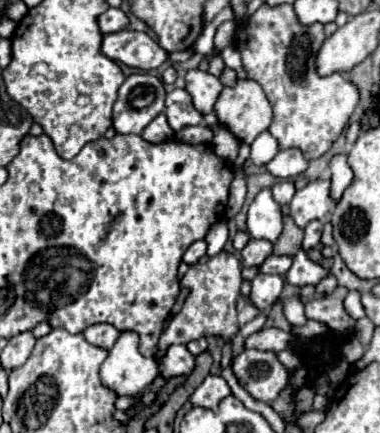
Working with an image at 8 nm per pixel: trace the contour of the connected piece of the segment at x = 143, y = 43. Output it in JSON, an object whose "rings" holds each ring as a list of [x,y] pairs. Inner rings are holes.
{"rings":[[[121,30],[107,36],[111,42],[111,48],[117,54],[105,54],[111,60],[123,62],[137,70],[153,70],[159,68],[167,60],[167,52],[153,54],[155,42],[145,32],[133,32],[133,30]]]}

